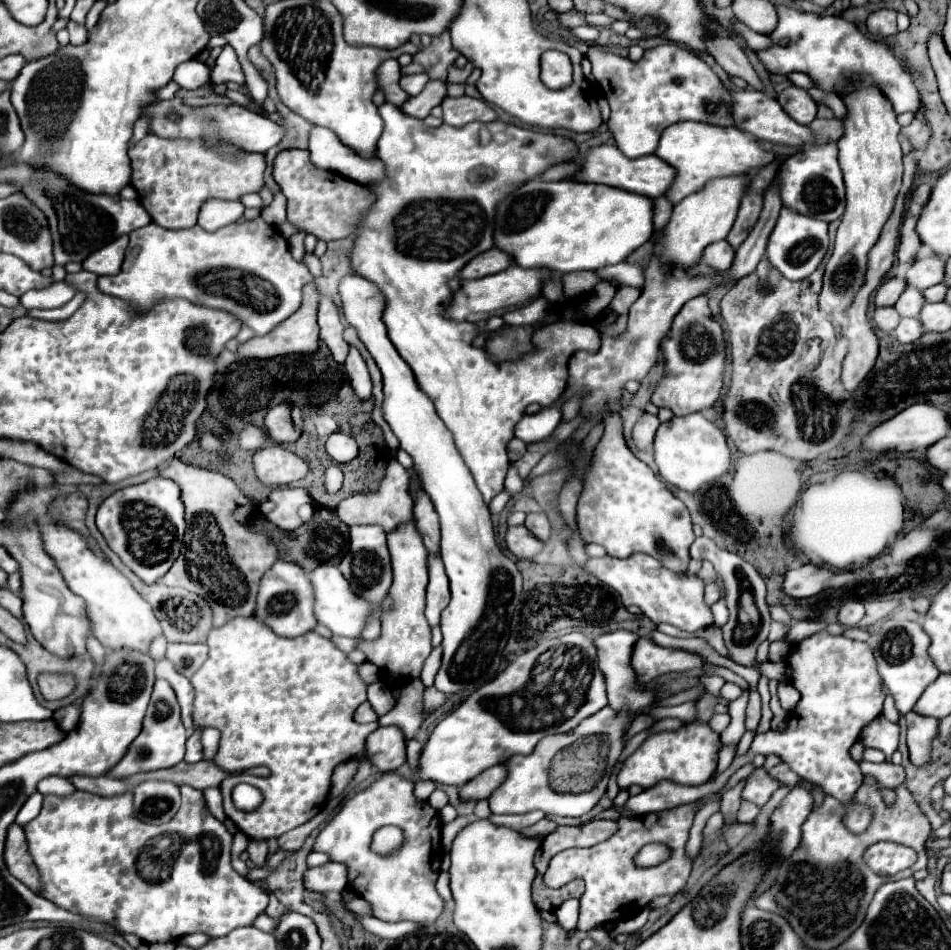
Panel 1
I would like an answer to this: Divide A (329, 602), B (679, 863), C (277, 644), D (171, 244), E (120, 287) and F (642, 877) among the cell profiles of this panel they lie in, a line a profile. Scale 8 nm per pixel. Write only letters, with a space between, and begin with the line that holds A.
A
B F
C
D E

